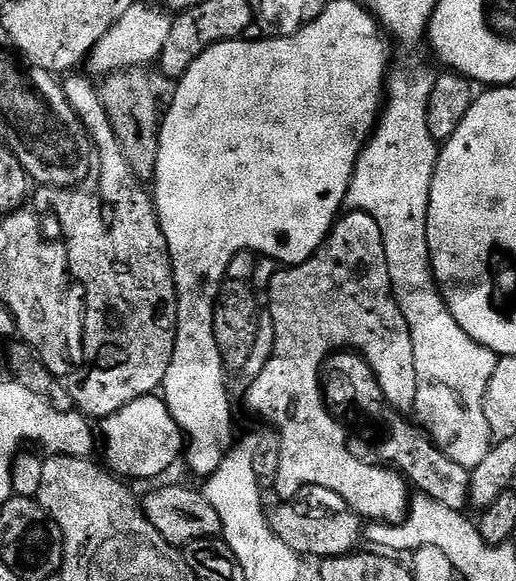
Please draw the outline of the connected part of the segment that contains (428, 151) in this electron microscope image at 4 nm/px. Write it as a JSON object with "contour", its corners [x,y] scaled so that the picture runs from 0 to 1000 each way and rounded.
{"contour":[[[787,95],[769,108],[771,103],[754,117],[744,151],[744,182],[733,200],[725,231],[702,255],[686,286],[669,355],[682,363],[709,363],[721,380],[736,387],[736,408],[744,408],[756,496],[775,539],[783,539],[783,552],[791,552],[791,573],[798,573],[798,608],[806,608],[806,690],[800,713],[810,714],[808,726],[862,783],[876,787],[884,800],[917,807],[930,800],[930,793],[938,793],[938,787],[946,787],[953,768],[946,718],[938,718],[938,676],[946,670],[946,656],[953,656],[967,613],[938,594],[915,587],[915,580],[907,580],[907,573],[884,559],[884,546],[876,546],[841,484],[841,465],[833,461],[829,435],[829,346],[853,253],[837,229],[829,229],[828,194],[829,167],[837,167],[845,122],[818,108],[810,95]]]}

